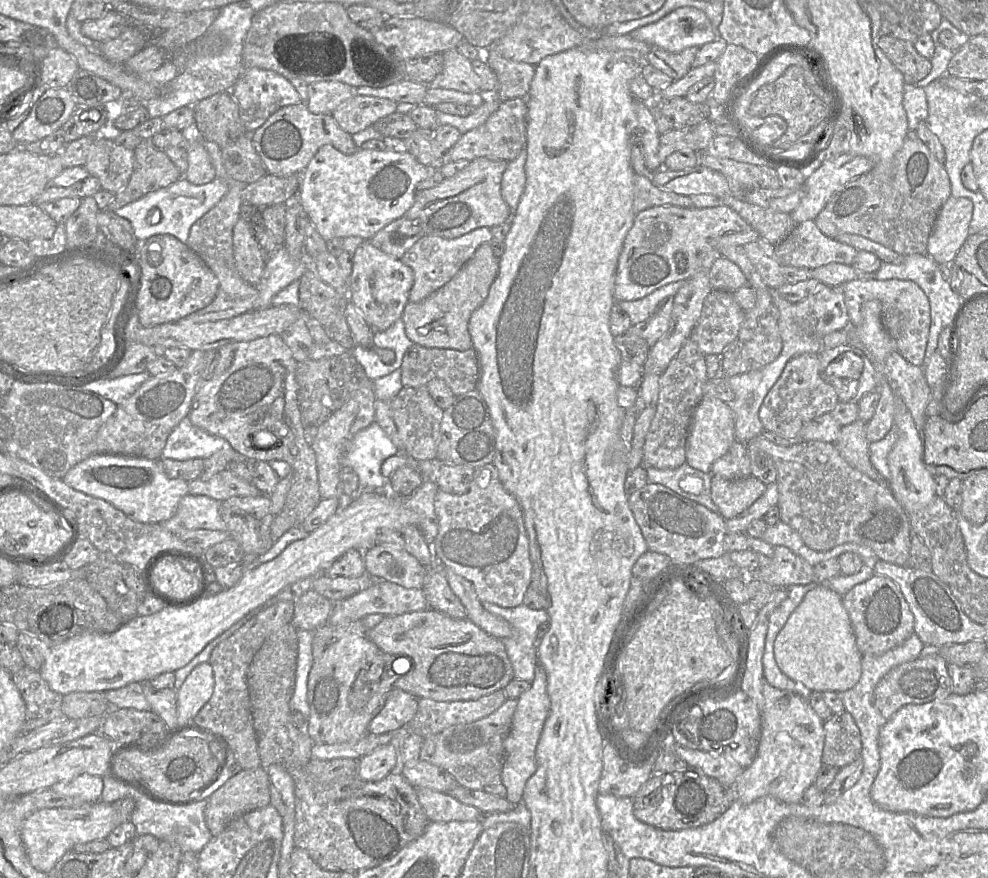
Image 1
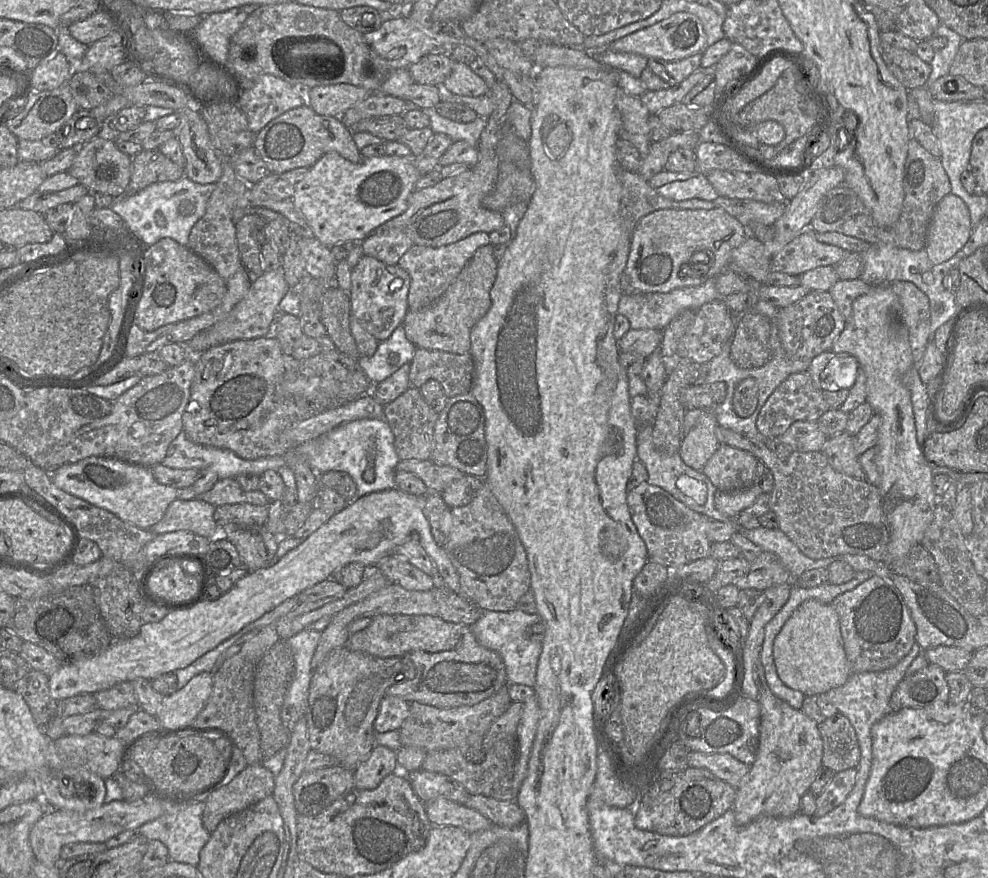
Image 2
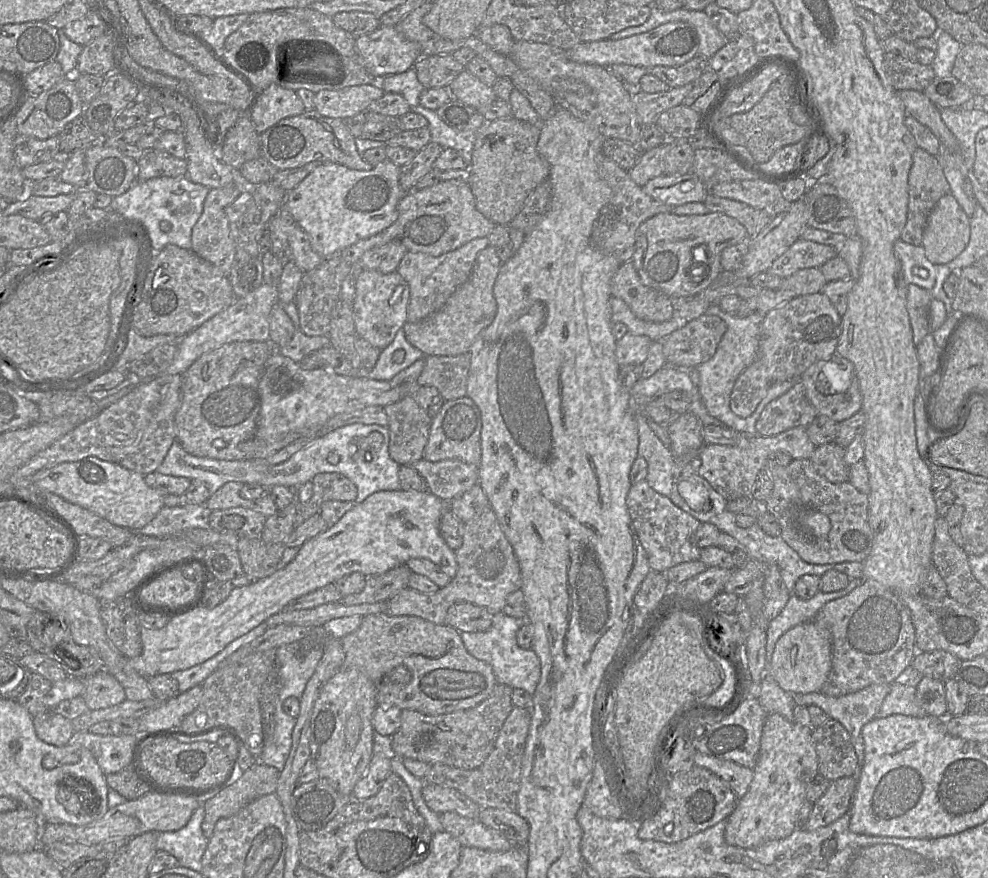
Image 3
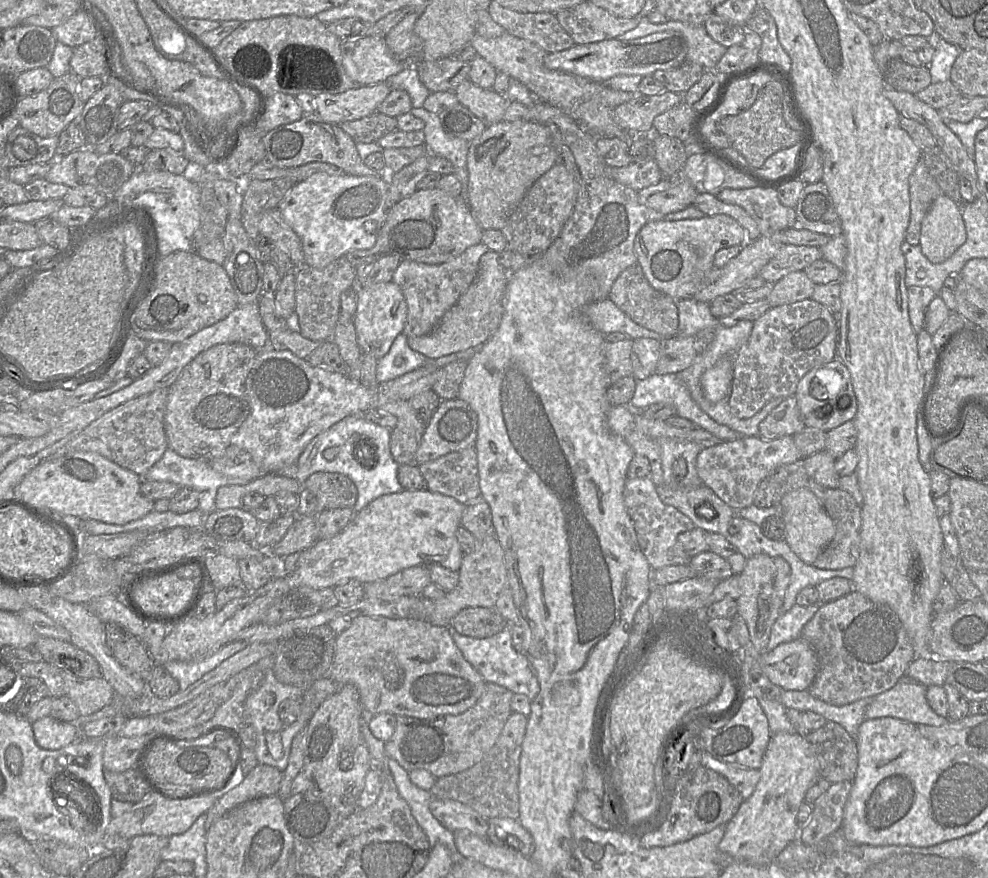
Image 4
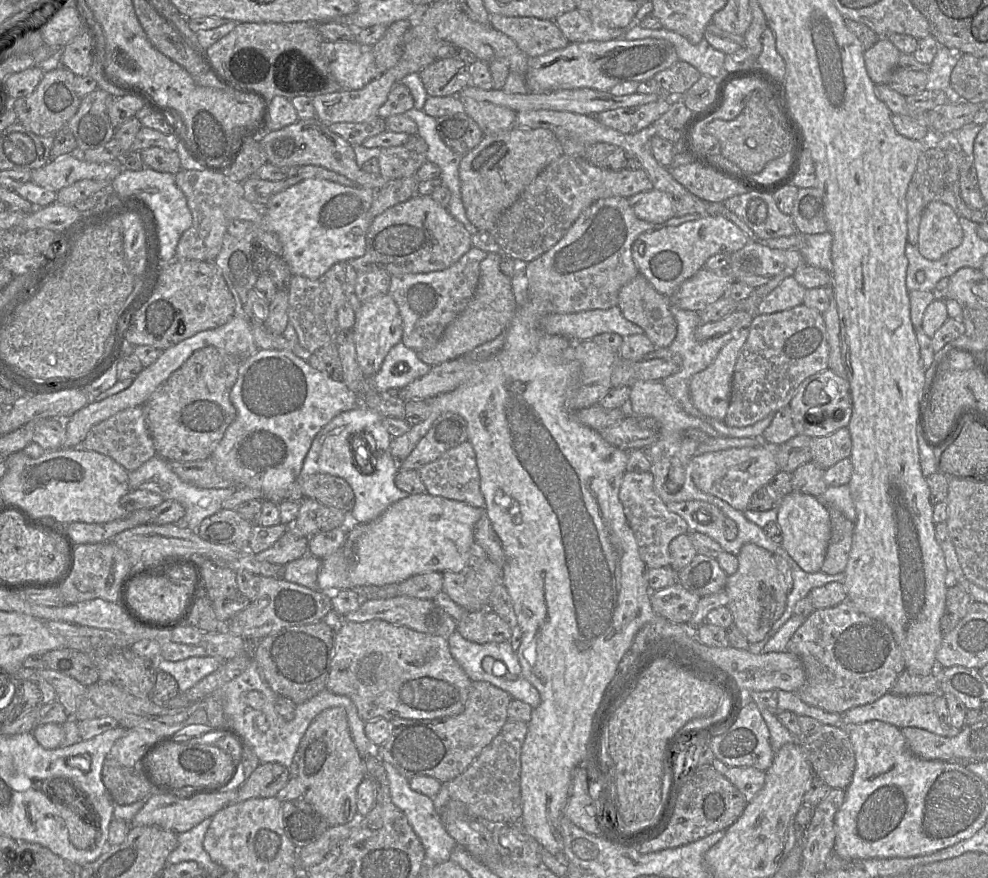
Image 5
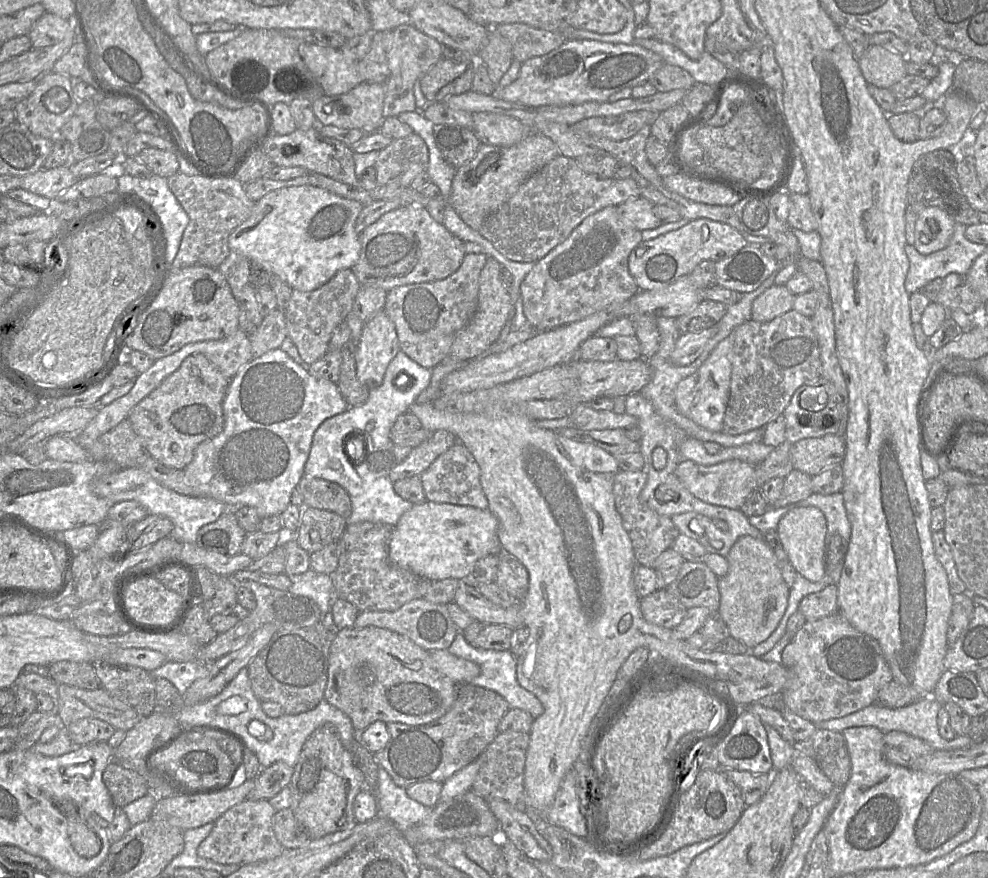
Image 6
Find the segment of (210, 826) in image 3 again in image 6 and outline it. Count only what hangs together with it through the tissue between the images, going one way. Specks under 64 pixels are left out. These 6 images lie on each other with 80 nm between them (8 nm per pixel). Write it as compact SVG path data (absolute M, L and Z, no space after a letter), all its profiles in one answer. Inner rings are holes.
M275 762L262 768L254 778L254 788L248 794L246 800L269 800L288 786L293 774L293 768L284 762Z

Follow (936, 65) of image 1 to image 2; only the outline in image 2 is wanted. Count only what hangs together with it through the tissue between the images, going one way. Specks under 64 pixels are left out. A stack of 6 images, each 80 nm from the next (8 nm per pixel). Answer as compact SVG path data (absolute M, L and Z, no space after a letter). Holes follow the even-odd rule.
M940 24L932 36L945 37L947 39L947 45L942 49L935 50L934 52L934 57L929 63L932 71L927 79L926 85L923 86L927 89L935 80L941 76L949 74L950 65L963 41L963 38L959 34L944 24Z

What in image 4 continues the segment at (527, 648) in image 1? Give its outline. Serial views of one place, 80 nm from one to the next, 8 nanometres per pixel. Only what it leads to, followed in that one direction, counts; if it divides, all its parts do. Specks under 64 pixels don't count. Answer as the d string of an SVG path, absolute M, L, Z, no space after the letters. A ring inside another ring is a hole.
M511 624L488 638L472 638L451 630L454 643L464 658L480 673L485 682L503 686L514 694L524 694L532 702L539 693L539 682L527 657L516 651L512 644Z

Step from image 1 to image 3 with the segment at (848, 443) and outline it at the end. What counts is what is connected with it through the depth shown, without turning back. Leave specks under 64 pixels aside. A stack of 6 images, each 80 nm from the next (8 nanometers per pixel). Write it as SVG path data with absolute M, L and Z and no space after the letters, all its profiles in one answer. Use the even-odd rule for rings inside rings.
M835 441L819 446L809 458L817 472L831 483L849 481L850 469L844 461L846 448Z

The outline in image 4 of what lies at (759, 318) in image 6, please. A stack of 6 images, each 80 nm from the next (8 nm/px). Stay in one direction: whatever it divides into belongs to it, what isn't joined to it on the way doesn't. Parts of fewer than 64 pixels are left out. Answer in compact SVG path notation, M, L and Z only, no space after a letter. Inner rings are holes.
M804 271L791 272L773 284L767 300L771 307L802 301L811 298L815 286Z

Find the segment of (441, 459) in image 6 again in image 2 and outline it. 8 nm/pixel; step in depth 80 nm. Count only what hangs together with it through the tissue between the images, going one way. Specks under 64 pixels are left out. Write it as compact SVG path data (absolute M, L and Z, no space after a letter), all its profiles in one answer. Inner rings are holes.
M400 460L396 472L407 471L418 476L429 492L441 494L452 482L462 478L465 473L450 466L440 466L431 460Z

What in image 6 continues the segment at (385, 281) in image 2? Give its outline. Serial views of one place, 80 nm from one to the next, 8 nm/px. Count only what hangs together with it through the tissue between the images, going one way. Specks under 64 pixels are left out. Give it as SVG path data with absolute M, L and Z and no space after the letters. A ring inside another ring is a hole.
M384 311L363 326L357 342L356 375L370 390L379 387L389 363L400 350L394 324Z

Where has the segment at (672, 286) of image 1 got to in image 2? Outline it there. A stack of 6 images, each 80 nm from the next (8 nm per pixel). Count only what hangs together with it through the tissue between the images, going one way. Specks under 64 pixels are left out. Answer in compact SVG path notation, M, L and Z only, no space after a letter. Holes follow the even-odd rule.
M715 278L706 280L699 286L677 288L667 293L638 293L633 296L622 295L617 314L622 314L630 322L631 329L655 329L664 331L670 322L682 311L699 310L704 304L724 299L716 288Z

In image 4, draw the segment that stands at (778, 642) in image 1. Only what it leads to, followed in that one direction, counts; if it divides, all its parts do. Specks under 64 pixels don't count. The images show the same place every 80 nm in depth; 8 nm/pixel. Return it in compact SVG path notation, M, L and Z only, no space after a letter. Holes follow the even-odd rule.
M799 637L761 654L759 666L772 684L784 690L806 691L815 679L818 658L812 646Z

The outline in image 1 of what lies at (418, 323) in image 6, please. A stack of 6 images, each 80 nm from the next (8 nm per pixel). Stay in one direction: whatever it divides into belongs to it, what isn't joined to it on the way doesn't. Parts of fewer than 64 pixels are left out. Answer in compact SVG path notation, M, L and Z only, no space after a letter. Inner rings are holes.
M490 228L475 229L458 238L446 239L438 236L423 236L400 259L413 270L413 285L409 293L410 302L420 302L448 283L461 267L473 256L476 249L493 240Z

